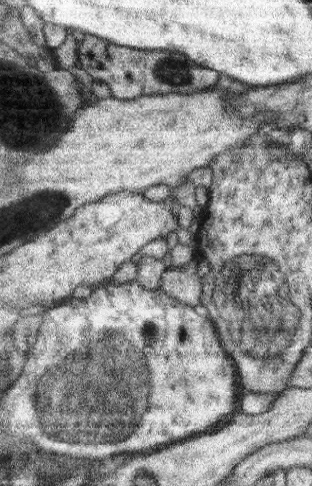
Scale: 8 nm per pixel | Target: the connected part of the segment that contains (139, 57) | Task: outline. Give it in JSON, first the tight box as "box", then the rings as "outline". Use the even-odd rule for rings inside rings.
{"box":[80,33,222,99],"outline":[[[87,33],[81,44],[80,66],[94,79],[107,82],[120,99],[138,99],[145,95],[172,93],[194,94],[212,88],[222,81],[222,72],[204,67],[185,53],[174,50],[145,50],[110,42]]]}

